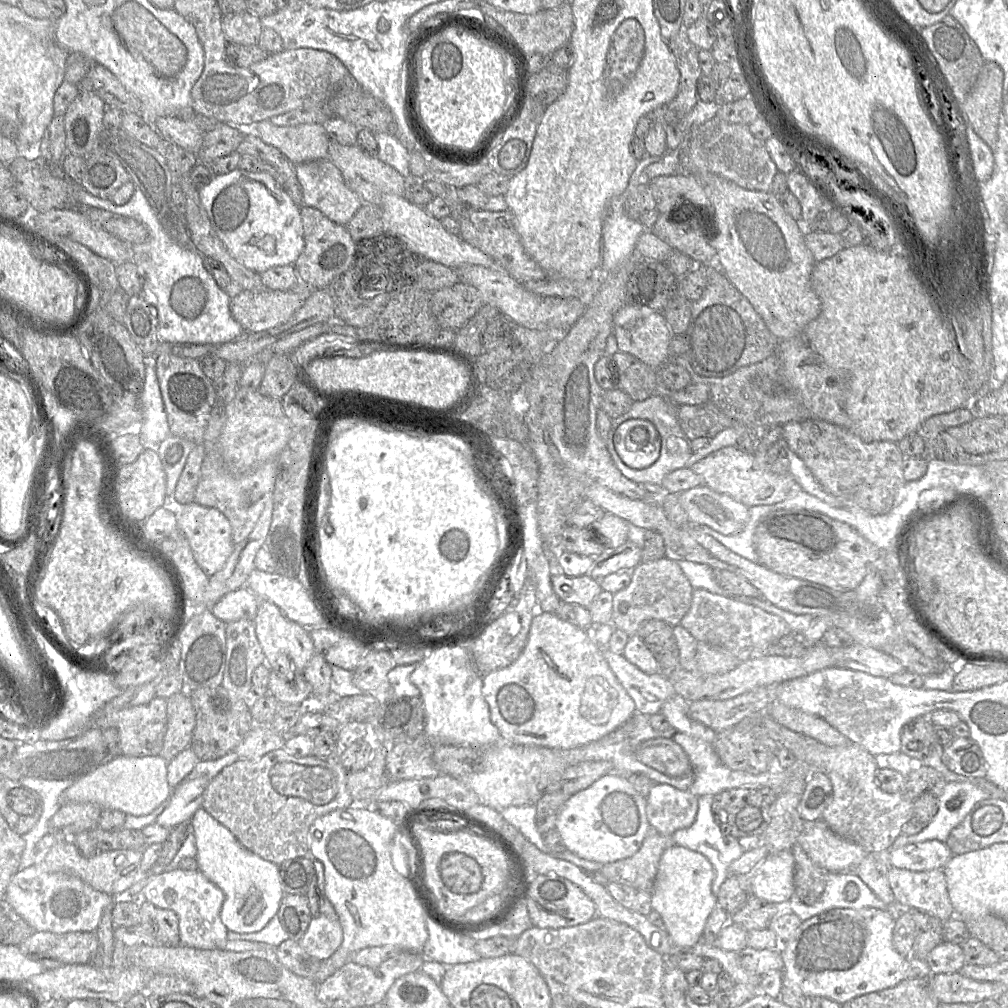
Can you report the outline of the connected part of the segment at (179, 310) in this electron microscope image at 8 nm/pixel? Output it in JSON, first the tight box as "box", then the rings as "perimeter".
{"box":[78,186,249,345],"perimeter":[[[81,186],[78,203],[81,207],[95,207],[131,217],[147,226],[148,240],[132,245],[131,261],[138,266],[143,278],[143,290],[148,289],[152,294],[154,305],[158,309],[158,336],[162,342],[221,345],[249,333],[233,318],[230,311],[231,298],[205,268],[204,256],[195,249],[181,247],[172,241],[139,188],[136,188],[129,202],[117,205],[111,199],[92,195]]]}

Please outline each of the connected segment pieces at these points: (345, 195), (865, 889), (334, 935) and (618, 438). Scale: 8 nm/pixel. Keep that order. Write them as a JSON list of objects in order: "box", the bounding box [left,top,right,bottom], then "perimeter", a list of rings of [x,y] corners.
[{"box":[296,160,364,226],"perimeter":[[[329,160],[310,161],[296,166],[296,174],[306,207],[319,210],[332,222],[346,226],[364,203],[346,184],[340,170]]]},{"box":[786,872,887,921],"perimeter":[[[855,872],[828,873],[826,887],[820,899],[812,904],[803,903],[793,893],[786,909],[805,921],[822,912],[835,908],[877,908],[887,906]]]},{"box":[298,915,343,961],"perimeter":[[[318,915],[312,918],[307,931],[298,942],[310,956],[324,961],[341,946],[343,929],[339,920]]]},{"box":[613,419,661,470],"perimeter":[[[630,419],[622,423],[613,437],[621,460],[630,468],[641,470],[659,457],[661,437],[654,424],[645,419]]]}]

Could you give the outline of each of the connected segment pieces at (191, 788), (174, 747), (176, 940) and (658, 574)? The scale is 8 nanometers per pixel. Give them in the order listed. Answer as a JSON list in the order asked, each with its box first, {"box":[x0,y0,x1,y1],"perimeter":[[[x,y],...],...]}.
[{"box":[155,777,209,829],"perimeter":[[[207,777],[183,780],[172,789],[170,803],[157,817],[155,823],[173,829],[179,824],[189,822],[195,812],[202,807],[203,793],[209,781]]]},{"box":[159,692,196,762],"perimeter":[[[189,692],[167,698],[167,731],[159,754],[167,762],[188,748],[196,725],[196,715]]]},{"box":[140,901,180,947],"perimeter":[[[144,901],[140,917],[140,925],[151,933],[158,944],[171,947],[180,945],[179,918],[174,911]]]},{"box":[612,557,693,635],"perimeter":[[[663,557],[650,562],[640,562],[631,571],[631,582],[625,588],[613,594],[612,625],[615,629],[624,631],[627,635],[634,635],[644,620],[662,620],[672,627],[680,625],[681,619],[689,611],[693,588],[688,578],[680,569],[677,562]]]}]

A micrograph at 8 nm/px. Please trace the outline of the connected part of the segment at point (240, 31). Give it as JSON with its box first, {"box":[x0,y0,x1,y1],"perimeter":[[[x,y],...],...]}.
{"box":[222,11,262,45],"perimeter":[[[250,11],[237,15],[222,15],[223,29],[227,42],[243,45],[258,45],[262,25],[260,18]]]}

